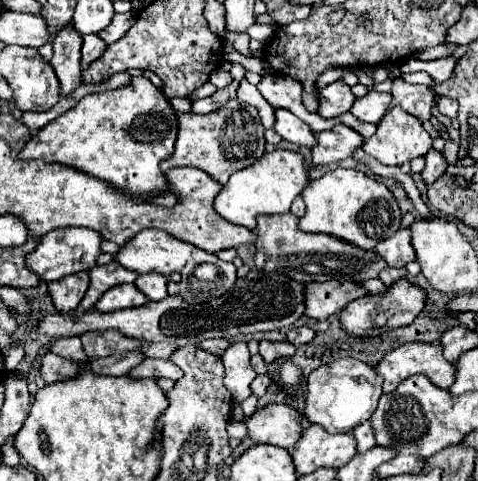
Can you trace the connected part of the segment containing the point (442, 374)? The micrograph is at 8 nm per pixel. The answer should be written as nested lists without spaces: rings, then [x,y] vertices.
[[[404,343],[386,353],[376,373],[384,377],[384,393],[392,393],[402,379],[416,373],[426,375],[440,389],[454,383],[454,365],[442,357],[440,343]]]

